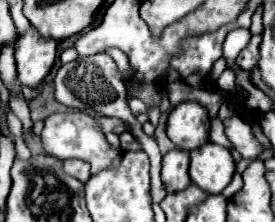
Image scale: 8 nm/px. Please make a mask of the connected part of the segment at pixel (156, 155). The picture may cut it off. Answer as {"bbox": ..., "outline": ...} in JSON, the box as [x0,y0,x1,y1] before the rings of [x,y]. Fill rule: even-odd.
{"bbox":[54,54,166,204],"outline":[[[94,54],[94,56],[86,56],[86,58],[78,58],[70,64],[62,64],[62,68],[58,70],[56,78],[54,78],[54,96],[60,104],[68,106],[68,108],[76,108],[82,112],[88,112],[92,116],[102,114],[102,116],[110,116],[110,118],[120,118],[128,124],[128,132],[142,144],[142,150],[146,150],[146,154],[150,156],[150,164],[152,164],[152,184],[150,184],[150,198],[154,204],[160,204],[162,198],[166,196],[166,188],[162,184],[160,178],[160,170],[162,170],[162,152],[158,148],[158,142],[154,138],[150,138],[148,134],[144,134],[142,124],[134,118],[134,114],[128,108],[128,100],[126,100],[126,86],[122,82],[122,74],[116,66],[116,62],[108,56],[108,54]]]}

